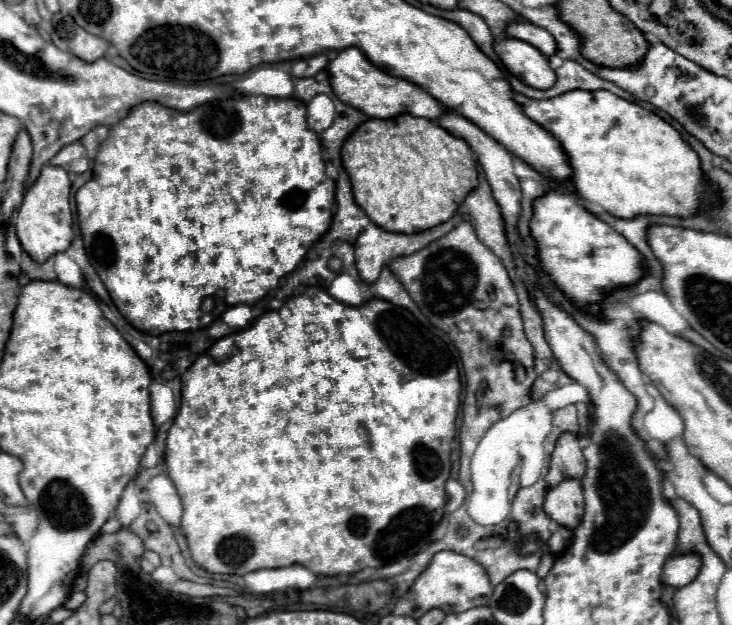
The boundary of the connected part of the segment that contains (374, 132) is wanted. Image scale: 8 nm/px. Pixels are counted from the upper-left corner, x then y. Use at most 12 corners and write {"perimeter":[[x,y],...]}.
{"perimeter":[[411,114],[343,144],[383,230],[447,222],[477,186],[465,140]]}

